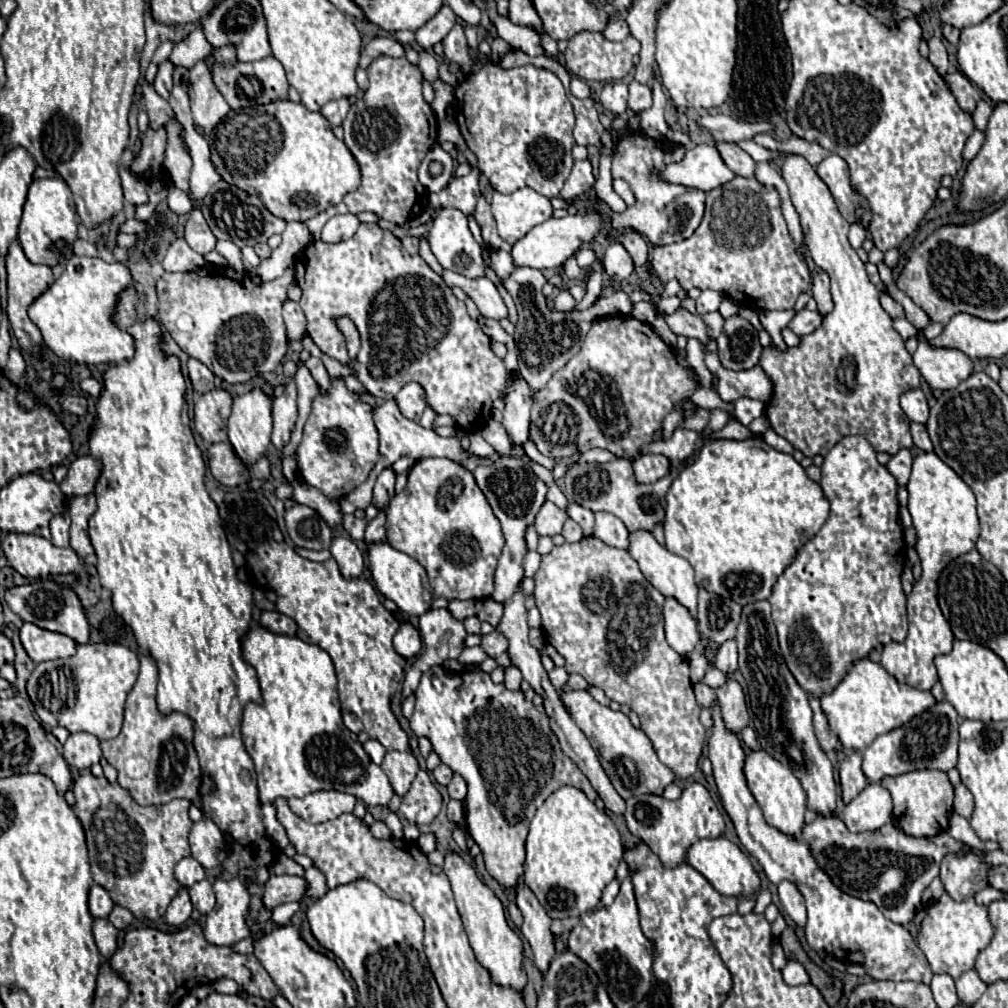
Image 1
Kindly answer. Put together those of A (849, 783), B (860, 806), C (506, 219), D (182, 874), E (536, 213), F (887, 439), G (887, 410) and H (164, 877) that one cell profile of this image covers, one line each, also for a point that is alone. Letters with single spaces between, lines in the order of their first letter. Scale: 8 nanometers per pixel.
A
B
C E
D
F G
H

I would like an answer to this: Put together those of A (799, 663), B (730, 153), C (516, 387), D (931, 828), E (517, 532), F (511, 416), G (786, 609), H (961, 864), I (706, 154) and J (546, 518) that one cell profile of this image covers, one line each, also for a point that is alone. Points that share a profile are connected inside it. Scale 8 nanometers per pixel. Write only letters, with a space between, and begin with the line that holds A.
A G
B
C F
D
E
H
I
J

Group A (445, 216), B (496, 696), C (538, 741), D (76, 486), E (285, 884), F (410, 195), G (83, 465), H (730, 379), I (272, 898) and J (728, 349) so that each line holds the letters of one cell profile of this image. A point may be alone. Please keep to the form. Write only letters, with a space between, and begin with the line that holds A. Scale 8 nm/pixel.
A
B C
D G
E I
F
H
J

